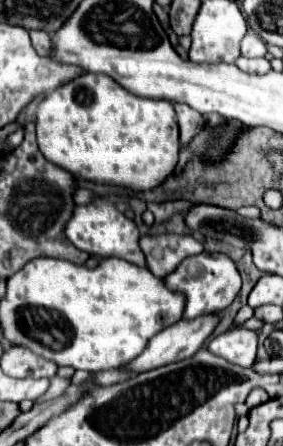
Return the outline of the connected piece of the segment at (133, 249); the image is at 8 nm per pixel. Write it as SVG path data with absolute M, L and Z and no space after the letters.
M107 199L95 201L87 207L75 207L73 217L67 223L67 239L81 251L99 258L116 256L125 261L131 261L140 267L147 267L145 256L139 246L139 229L137 225L127 219L121 211L115 209L115 205Z

